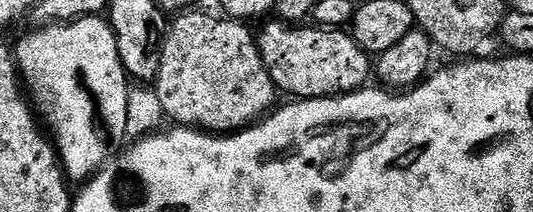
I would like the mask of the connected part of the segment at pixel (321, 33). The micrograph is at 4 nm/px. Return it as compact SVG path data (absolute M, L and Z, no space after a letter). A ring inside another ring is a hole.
M278 18L272 19L271 24L271 52L269 48L269 67L271 70L271 77L275 83L276 89L280 93L288 92L288 97L298 98L300 100L316 100L322 96L345 96L348 92L358 92L360 88L368 87L370 78L373 76L373 60L367 51L361 46L357 46L357 42L352 38L350 31L336 30L334 27L318 27L318 26L292 26Z

